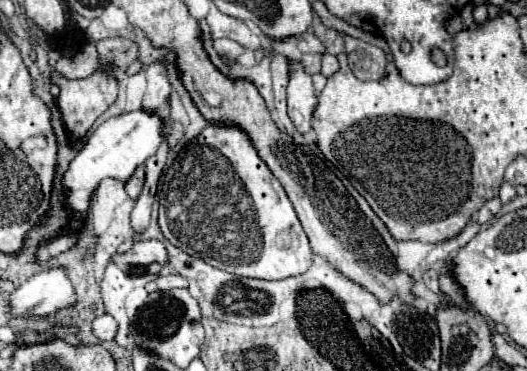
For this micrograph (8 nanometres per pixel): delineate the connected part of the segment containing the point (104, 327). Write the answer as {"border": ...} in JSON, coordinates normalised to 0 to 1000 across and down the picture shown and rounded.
{"border":[[[207,846],[184,852],[173,879],[176,879],[176,900],[180,900],[188,916],[214,916],[214,911],[218,911],[222,868],[218,868]]]}

